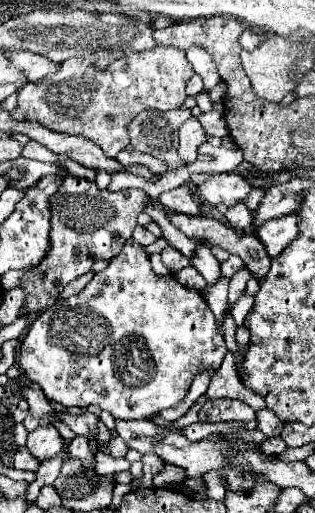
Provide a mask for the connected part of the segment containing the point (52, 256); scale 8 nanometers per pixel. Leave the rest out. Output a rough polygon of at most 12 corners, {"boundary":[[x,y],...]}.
{"boundary":[[66,176],[50,198],[50,250],[20,278],[40,312],[128,240],[142,190]]}

